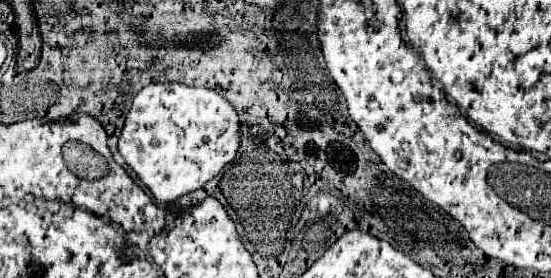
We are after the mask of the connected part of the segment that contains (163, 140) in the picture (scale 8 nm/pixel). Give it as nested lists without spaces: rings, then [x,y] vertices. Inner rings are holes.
[[[179,82],[149,84],[133,100],[119,136],[119,152],[159,202],[173,202],[187,192],[203,188],[205,182],[215,178],[223,166],[235,158],[239,148],[239,124],[235,108],[215,90],[191,88]]]

